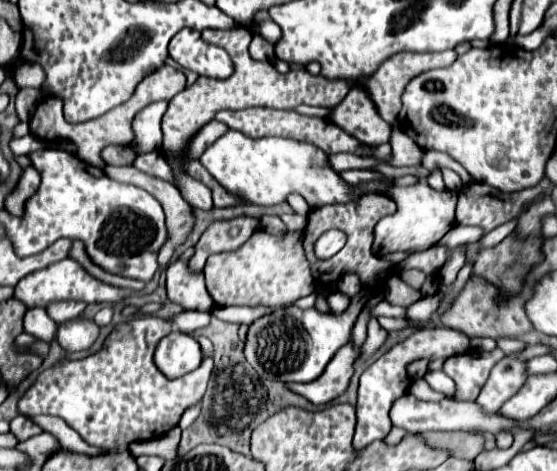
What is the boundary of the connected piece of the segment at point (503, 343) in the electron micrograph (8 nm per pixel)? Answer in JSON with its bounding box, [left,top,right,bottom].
[497,338,525,354]

